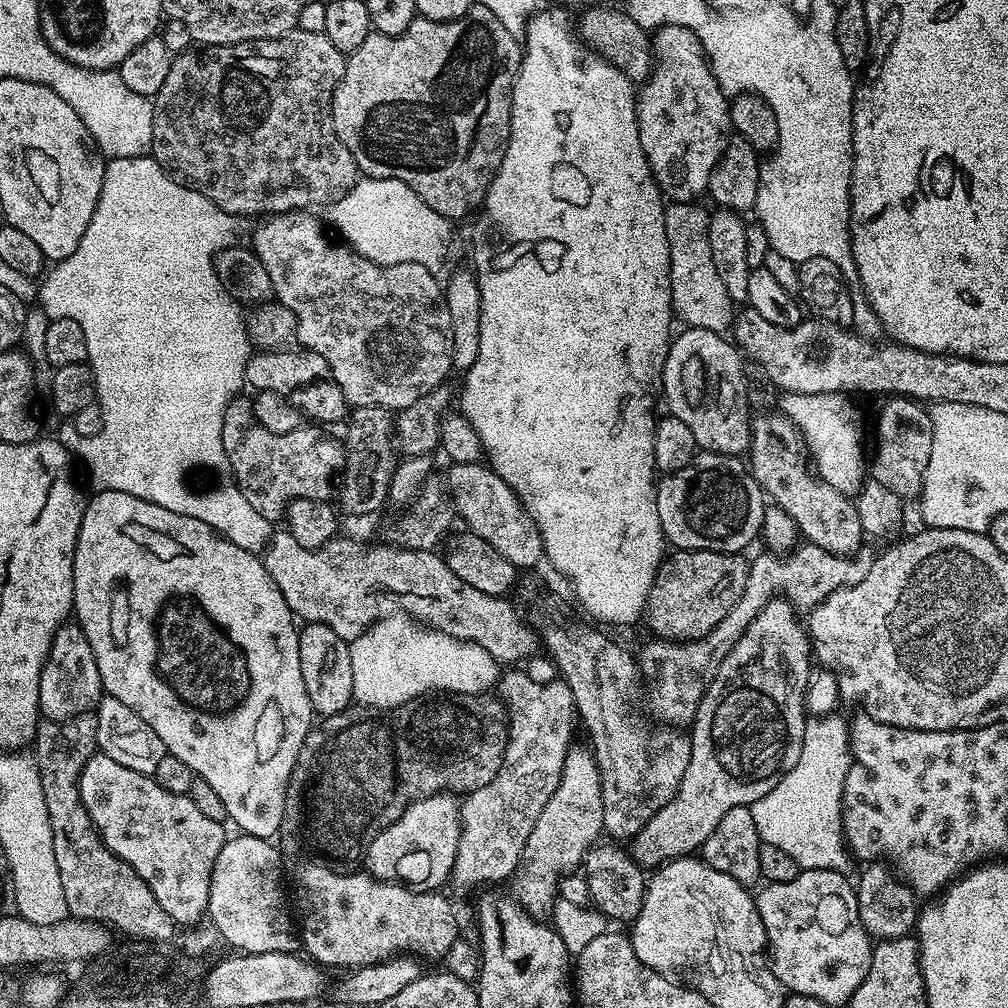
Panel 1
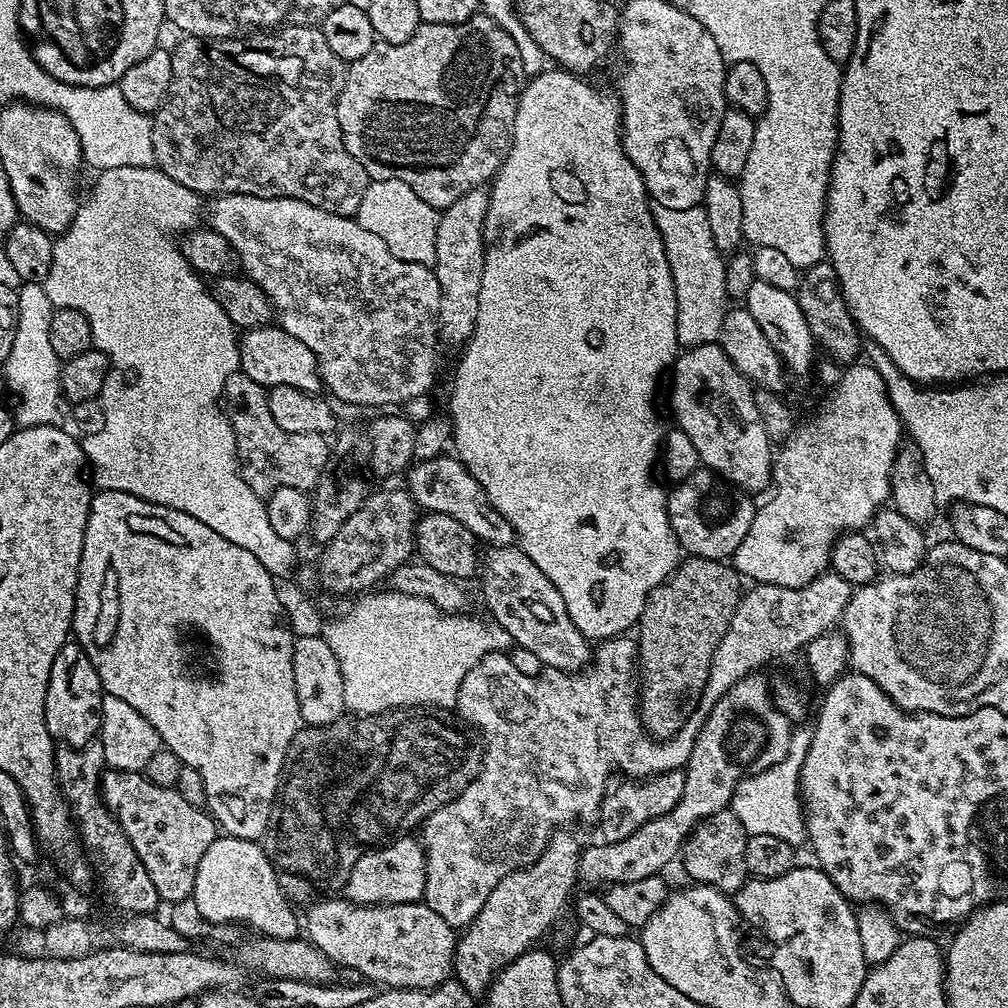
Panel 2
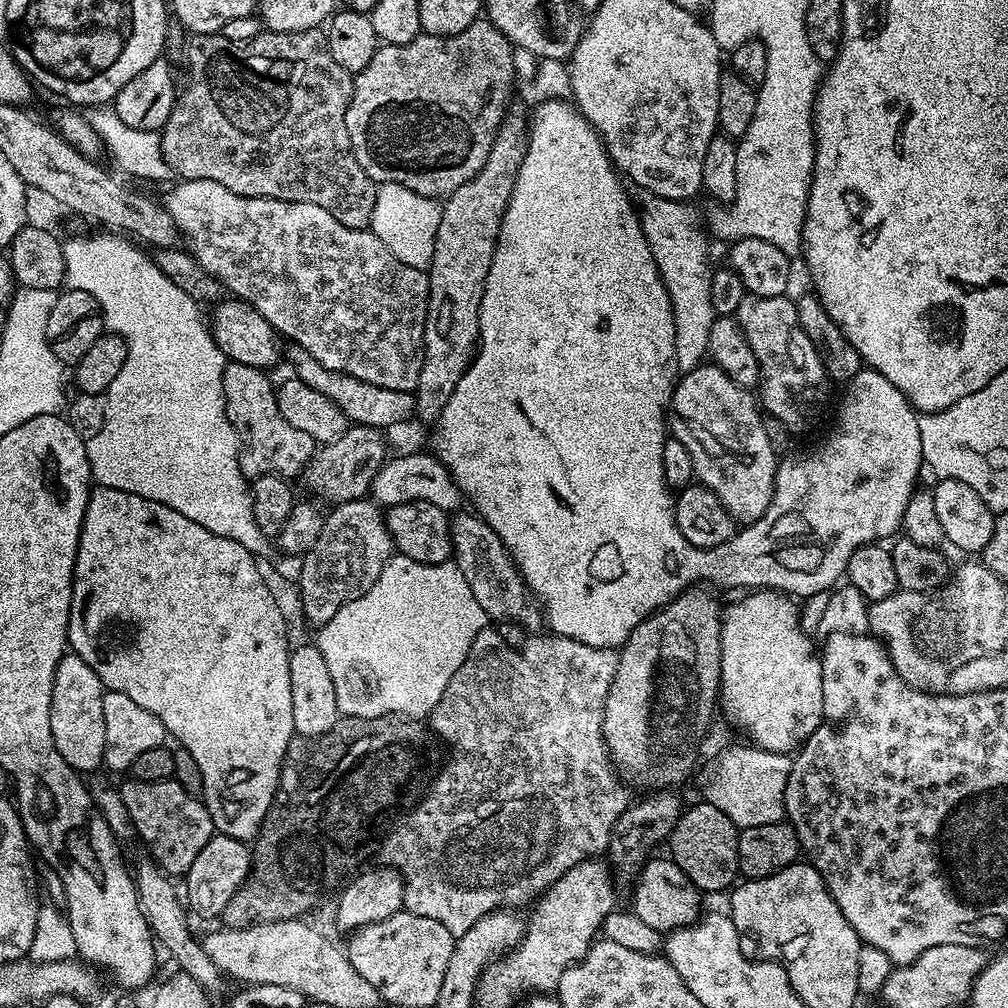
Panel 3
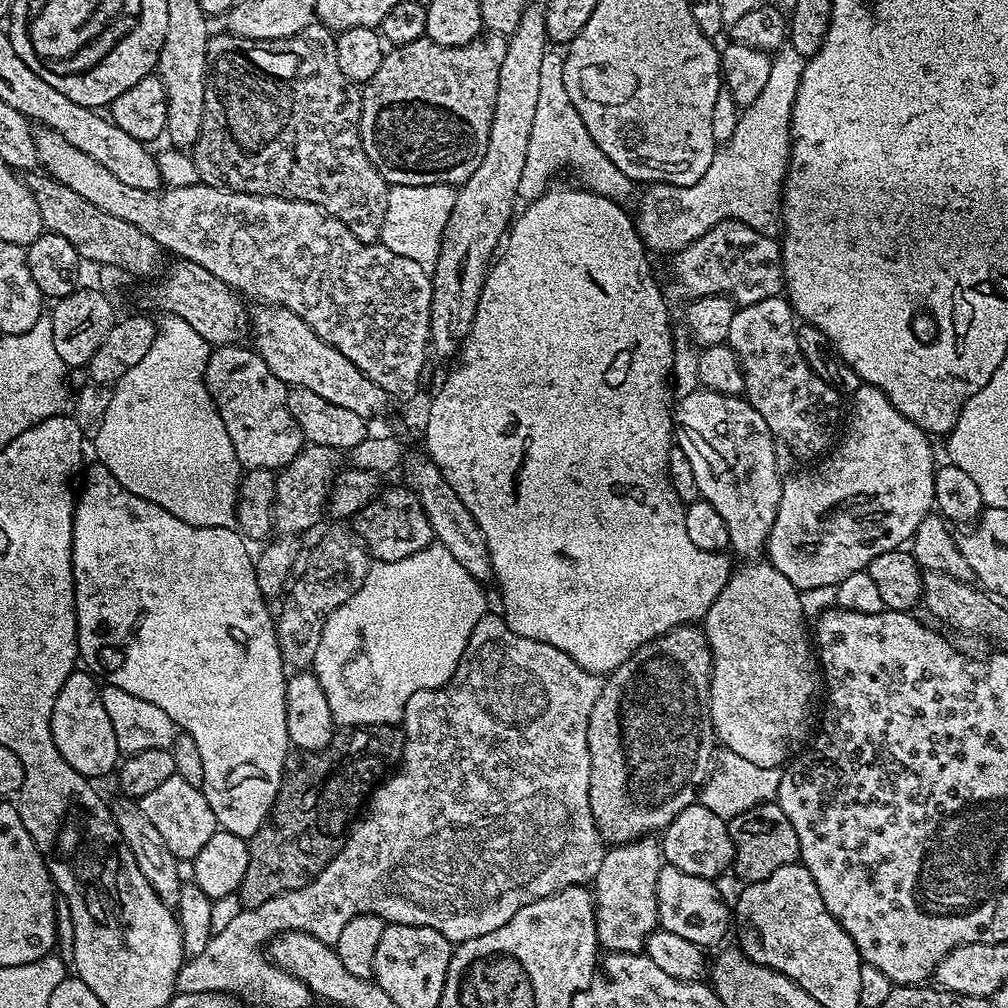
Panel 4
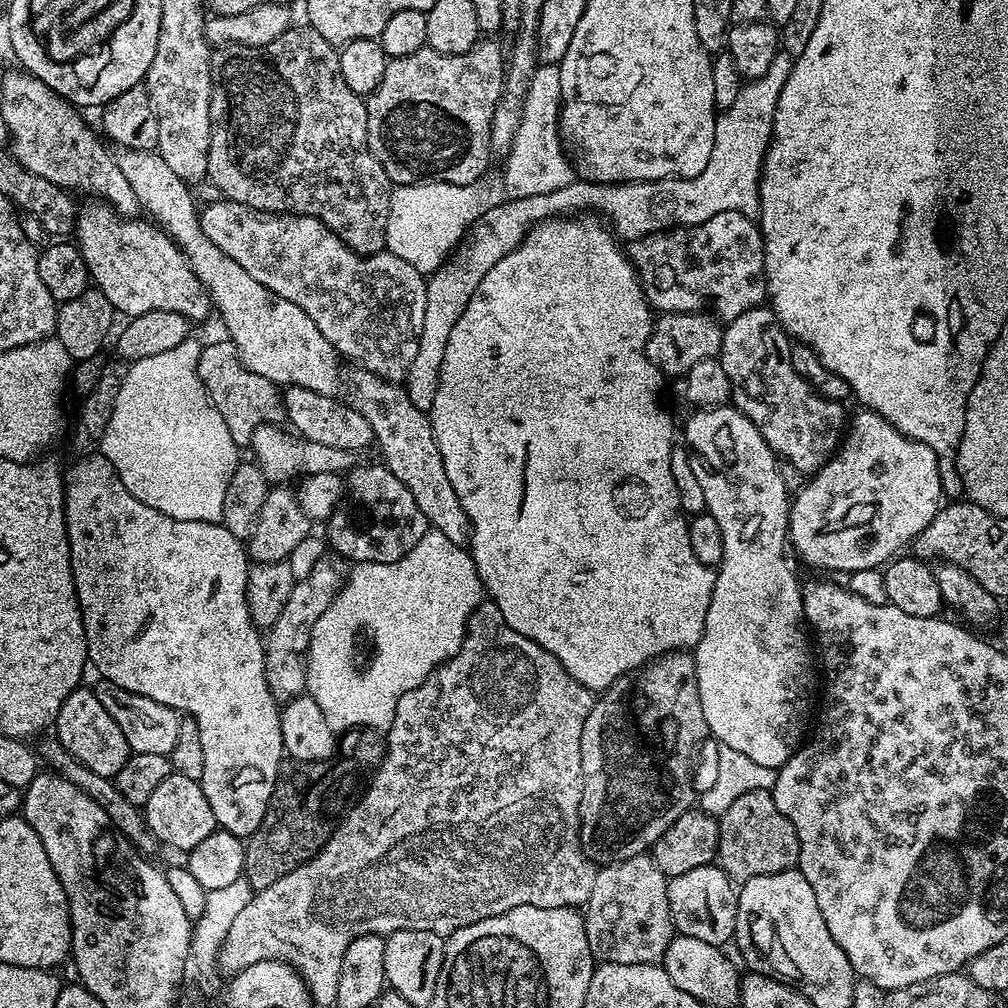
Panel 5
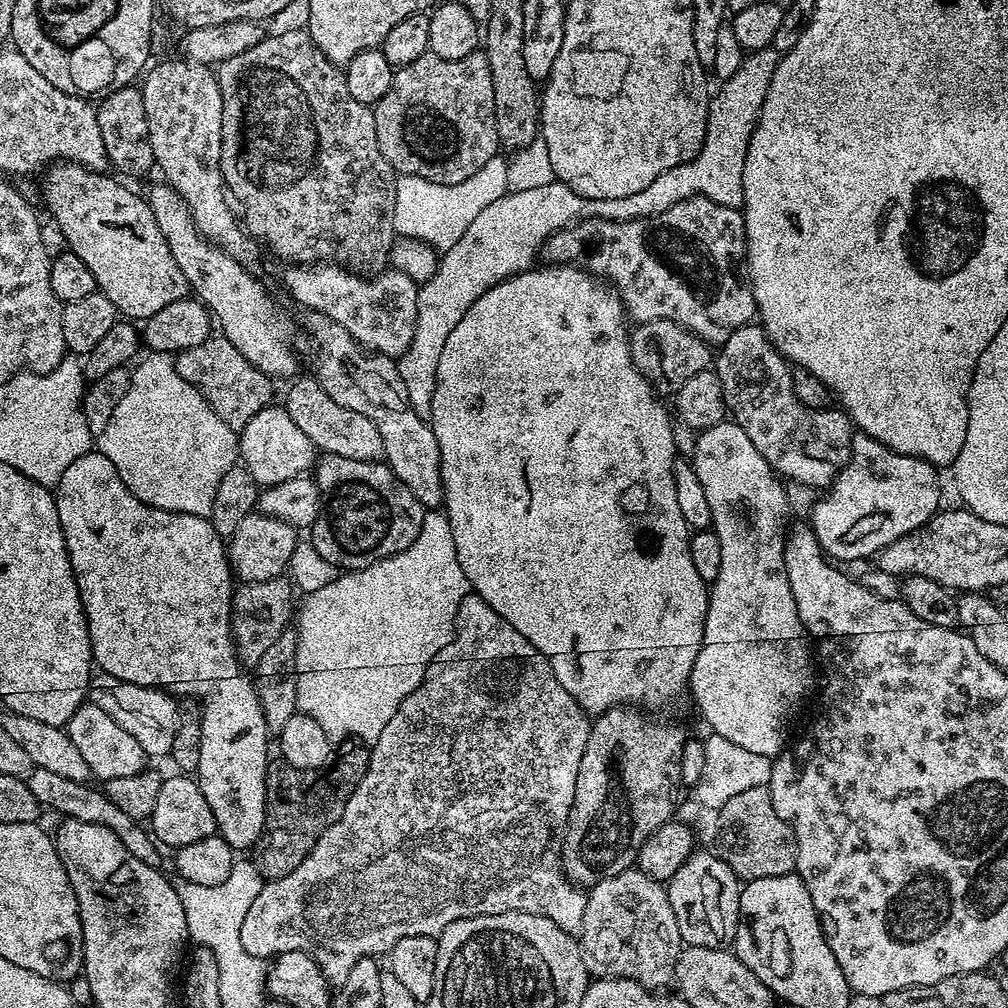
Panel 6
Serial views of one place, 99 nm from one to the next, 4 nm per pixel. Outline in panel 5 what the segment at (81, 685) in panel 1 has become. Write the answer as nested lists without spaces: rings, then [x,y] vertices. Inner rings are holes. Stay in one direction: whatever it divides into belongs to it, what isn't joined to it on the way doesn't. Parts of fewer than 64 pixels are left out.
[[[81,686],[75,688],[70,695],[62,702],[54,721],[55,739],[58,739],[66,746],[72,757],[94,770],[94,774],[102,774],[109,778],[115,778],[118,770],[126,766],[130,755],[130,749],[126,740],[126,734],[110,718],[106,706],[98,702],[95,691],[91,687]]]

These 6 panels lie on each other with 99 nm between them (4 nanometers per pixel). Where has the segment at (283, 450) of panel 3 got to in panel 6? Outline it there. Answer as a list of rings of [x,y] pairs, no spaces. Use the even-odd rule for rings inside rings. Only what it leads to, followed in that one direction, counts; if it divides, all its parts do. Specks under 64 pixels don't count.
[[[223,334],[213,335],[198,346],[182,348],[174,356],[178,374],[186,378],[206,398],[206,402],[226,422],[226,426],[240,433],[248,422],[263,408],[273,403],[273,377],[258,370]],[[216,336],[216,337],[215,337]]]

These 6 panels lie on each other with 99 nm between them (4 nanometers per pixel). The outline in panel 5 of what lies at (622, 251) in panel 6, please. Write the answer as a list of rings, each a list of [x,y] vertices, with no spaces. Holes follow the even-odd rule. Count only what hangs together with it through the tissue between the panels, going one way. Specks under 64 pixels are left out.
[[[723,212],[714,214],[701,224],[691,226],[677,226],[663,234],[653,234],[647,238],[636,238],[631,241],[632,245],[627,245],[626,255],[632,261],[632,266],[640,278],[640,288],[644,291],[644,298],[657,313],[666,312],[695,312],[697,314],[711,314],[721,321],[727,322],[746,314],[746,310],[761,307],[766,300],[766,285],[764,283],[764,239],[760,234],[757,221],[751,216],[743,216],[741,212]]]

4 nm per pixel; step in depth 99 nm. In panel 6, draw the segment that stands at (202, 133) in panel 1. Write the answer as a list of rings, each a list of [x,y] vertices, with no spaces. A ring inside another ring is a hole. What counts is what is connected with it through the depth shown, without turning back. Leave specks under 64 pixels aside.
[[[303,27],[292,28],[289,32],[280,32],[277,36],[265,35],[250,50],[234,58],[226,58],[215,69],[216,81],[222,94],[222,126],[220,127],[220,169],[224,175],[224,187],[231,199],[244,207],[242,224],[247,235],[253,241],[261,240],[274,255],[284,262],[297,265],[311,264],[331,258],[344,266],[351,266],[358,276],[375,276],[377,272],[389,267],[394,245],[394,194],[396,180],[390,162],[378,146],[378,134],[374,130],[374,111],[369,105],[350,98],[350,89],[346,86],[343,71],[331,64]]]

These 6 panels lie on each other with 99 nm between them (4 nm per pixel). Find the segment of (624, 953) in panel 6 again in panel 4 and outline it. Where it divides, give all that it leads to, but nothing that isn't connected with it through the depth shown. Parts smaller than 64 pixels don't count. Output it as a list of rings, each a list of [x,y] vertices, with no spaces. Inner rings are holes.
[[[655,835],[641,836],[639,840],[618,844],[605,851],[594,881],[596,937],[601,949],[608,952],[645,951],[648,936],[660,923],[656,888],[662,882],[660,868],[664,867],[662,844]]]

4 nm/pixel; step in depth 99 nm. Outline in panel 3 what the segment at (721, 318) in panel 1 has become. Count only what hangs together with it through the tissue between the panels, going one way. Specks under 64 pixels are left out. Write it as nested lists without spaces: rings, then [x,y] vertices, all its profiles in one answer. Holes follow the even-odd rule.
[[[629,183],[627,190],[640,216],[640,225],[651,247],[655,265],[670,294],[674,313],[676,366],[681,373],[686,373],[703,363],[708,350],[710,327],[716,317],[710,298],[713,269],[708,262],[708,236],[702,232],[685,203],[663,199],[634,183]]]

